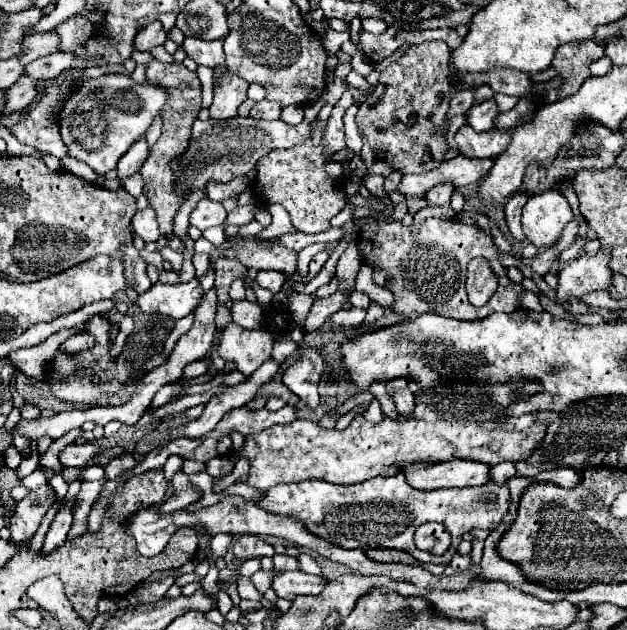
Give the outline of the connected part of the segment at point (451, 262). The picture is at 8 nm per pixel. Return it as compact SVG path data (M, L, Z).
M426 219L420 225L420 233L412 235L410 227L398 223L374 223L368 225L368 235L358 241L364 263L388 271L390 291L396 301L392 309L404 313L404 317L416 317L416 313L438 313L454 319L484 319L488 313L518 309L518 293L522 285L512 283L506 277L506 269L500 265L500 287L490 297L490 305L474 307L466 297L466 267L474 257L486 257L492 261L496 247L492 239L474 225L464 225L454 219Z

